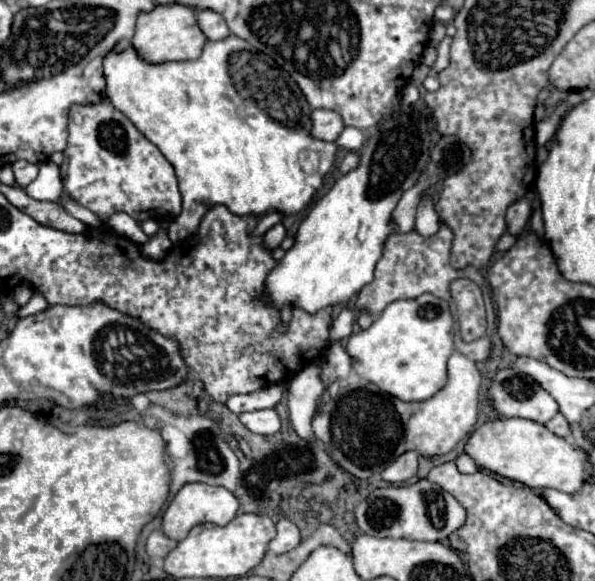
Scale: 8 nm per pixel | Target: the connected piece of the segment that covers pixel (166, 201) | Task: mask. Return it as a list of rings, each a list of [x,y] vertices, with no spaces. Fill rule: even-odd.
[[[108,101],[70,107],[68,145],[60,165],[60,179],[70,197],[102,221],[118,211],[128,213],[136,221],[174,219],[180,215],[182,201],[174,167]]]

